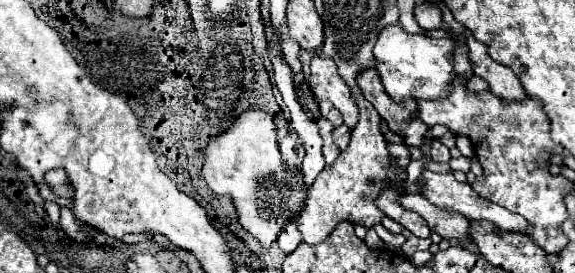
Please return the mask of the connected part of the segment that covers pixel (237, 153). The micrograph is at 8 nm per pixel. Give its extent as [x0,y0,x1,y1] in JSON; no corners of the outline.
[203,108,305,248]

